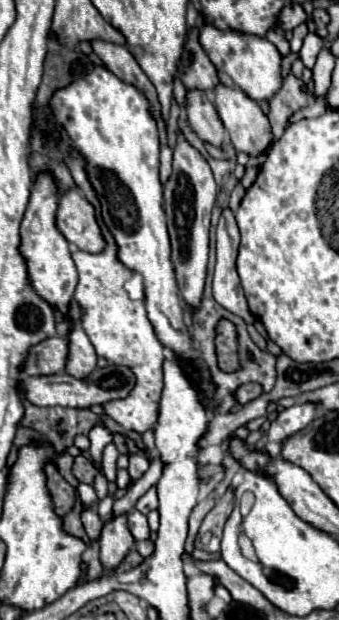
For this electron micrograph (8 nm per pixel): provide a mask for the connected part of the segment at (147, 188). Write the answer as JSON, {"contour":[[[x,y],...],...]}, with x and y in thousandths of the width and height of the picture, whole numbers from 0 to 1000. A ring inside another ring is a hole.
{"contour":[[[277,105],[260,121],[212,131],[189,144],[165,144],[147,160],[147,176],[218,240],[254,260],[248,273],[295,324],[301,356],[348,395],[348,418],[383,437],[425,447],[431,502],[460,544],[507,566],[566,566],[566,573],[590,579],[566,540],[543,524],[501,424],[501,385],[478,337],[478,295],[466,285],[472,218],[460,189],[442,179],[442,163],[401,137],[366,134],[307,105]]]}

